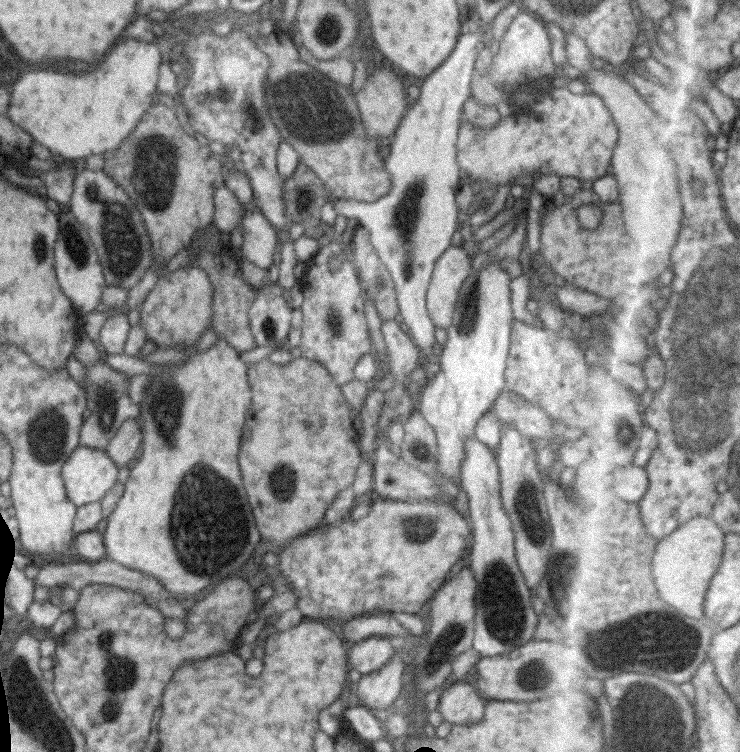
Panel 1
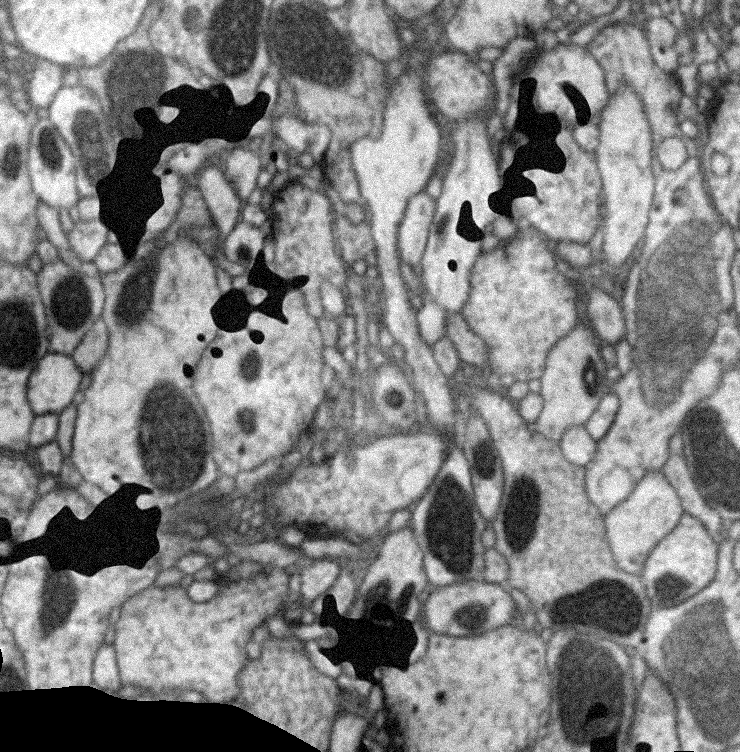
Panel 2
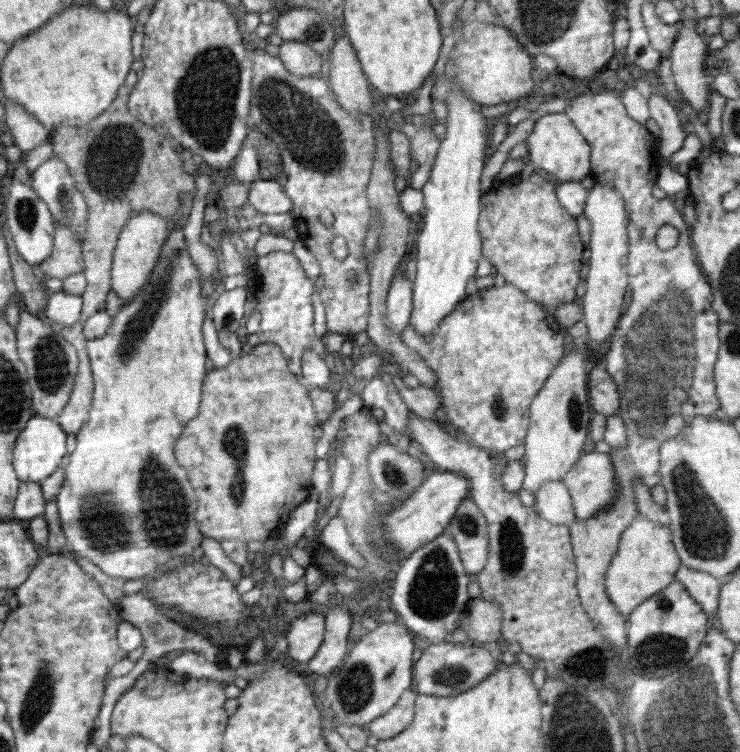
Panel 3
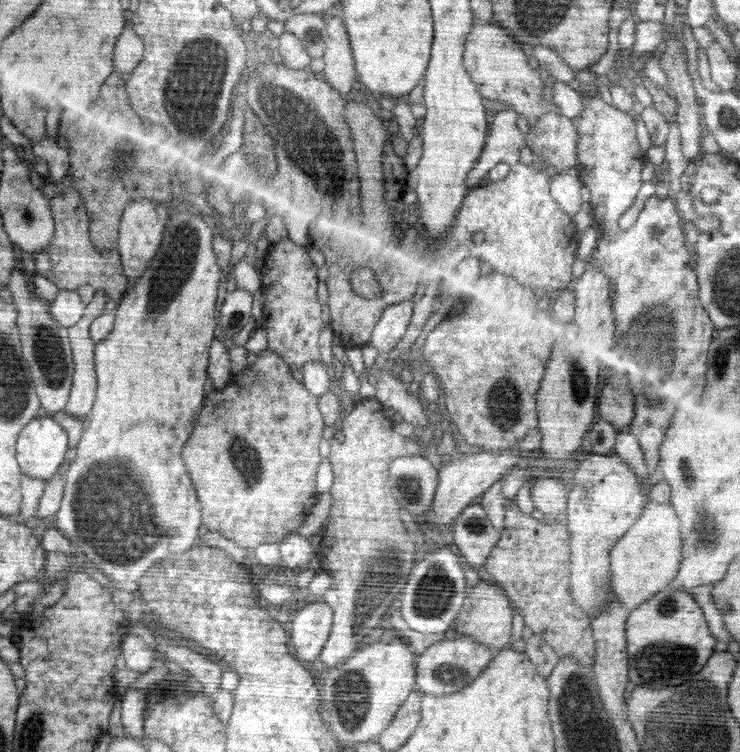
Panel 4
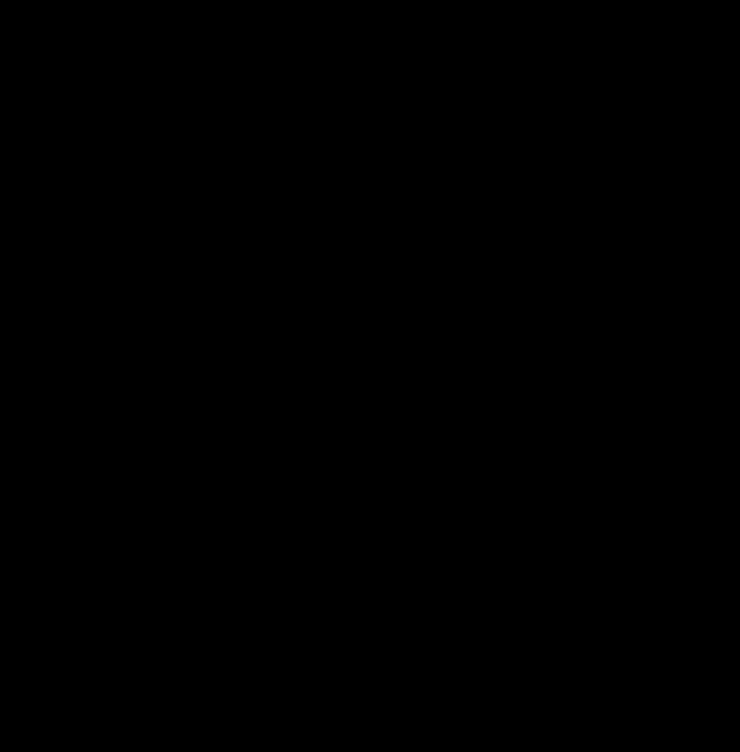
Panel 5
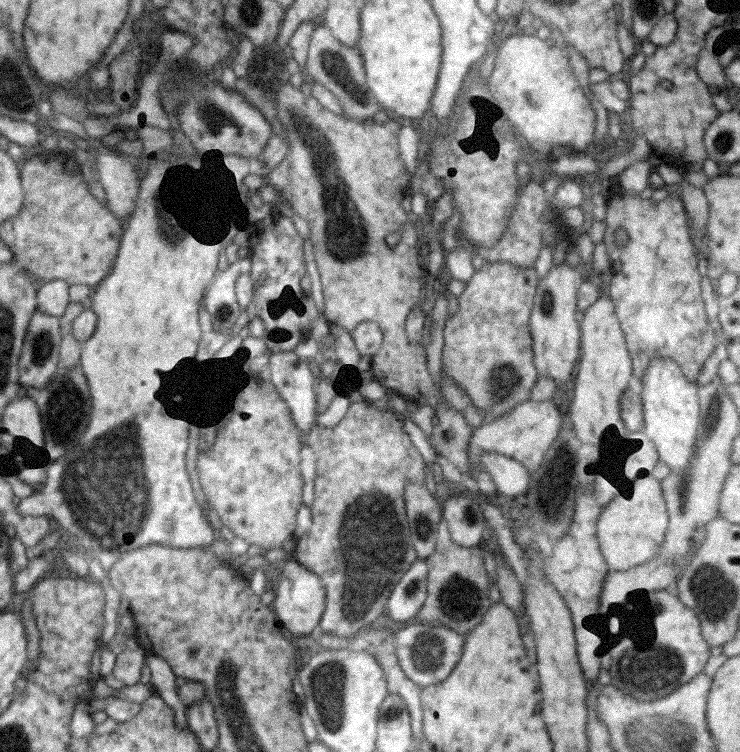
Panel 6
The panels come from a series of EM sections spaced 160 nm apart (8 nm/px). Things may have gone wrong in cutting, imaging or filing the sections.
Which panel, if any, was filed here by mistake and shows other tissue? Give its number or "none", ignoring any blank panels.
none

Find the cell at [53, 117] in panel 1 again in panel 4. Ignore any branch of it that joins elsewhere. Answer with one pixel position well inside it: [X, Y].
[59, 58]

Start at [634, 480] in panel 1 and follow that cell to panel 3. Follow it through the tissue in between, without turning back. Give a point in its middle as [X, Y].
[554, 500]

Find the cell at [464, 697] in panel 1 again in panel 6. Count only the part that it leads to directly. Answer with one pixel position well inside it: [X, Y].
[394, 738]

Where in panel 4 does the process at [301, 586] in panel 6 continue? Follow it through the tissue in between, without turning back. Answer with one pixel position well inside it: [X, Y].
[312, 625]

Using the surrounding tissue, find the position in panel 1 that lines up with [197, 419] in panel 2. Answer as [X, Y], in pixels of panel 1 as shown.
[234, 494]

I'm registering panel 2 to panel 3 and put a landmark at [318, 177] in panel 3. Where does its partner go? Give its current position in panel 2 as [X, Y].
[335, 109]

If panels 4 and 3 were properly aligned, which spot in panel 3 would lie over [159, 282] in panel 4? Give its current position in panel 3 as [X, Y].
[152, 278]

